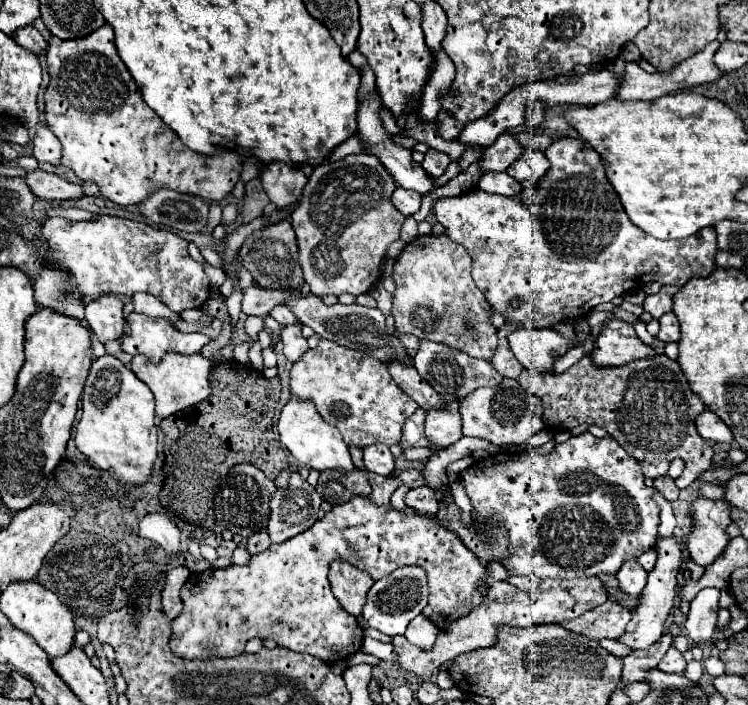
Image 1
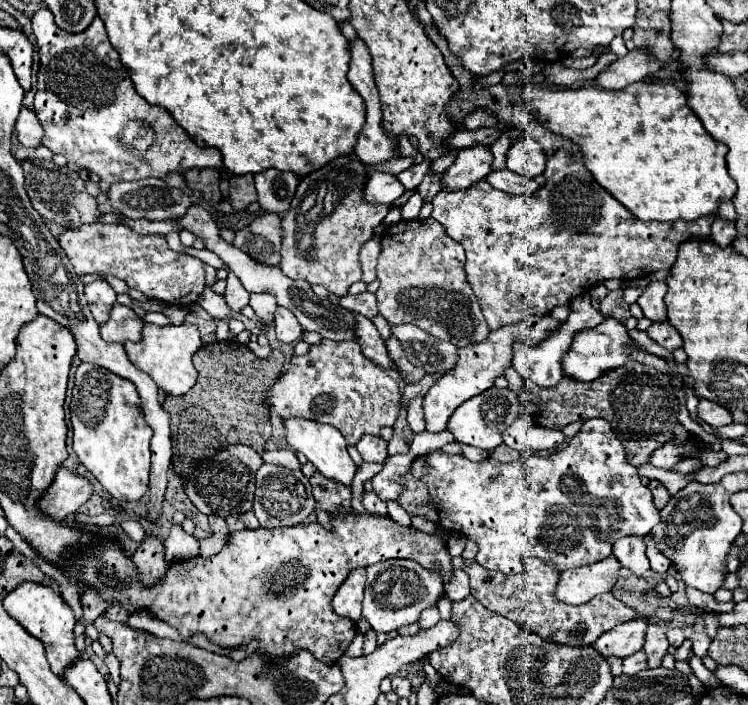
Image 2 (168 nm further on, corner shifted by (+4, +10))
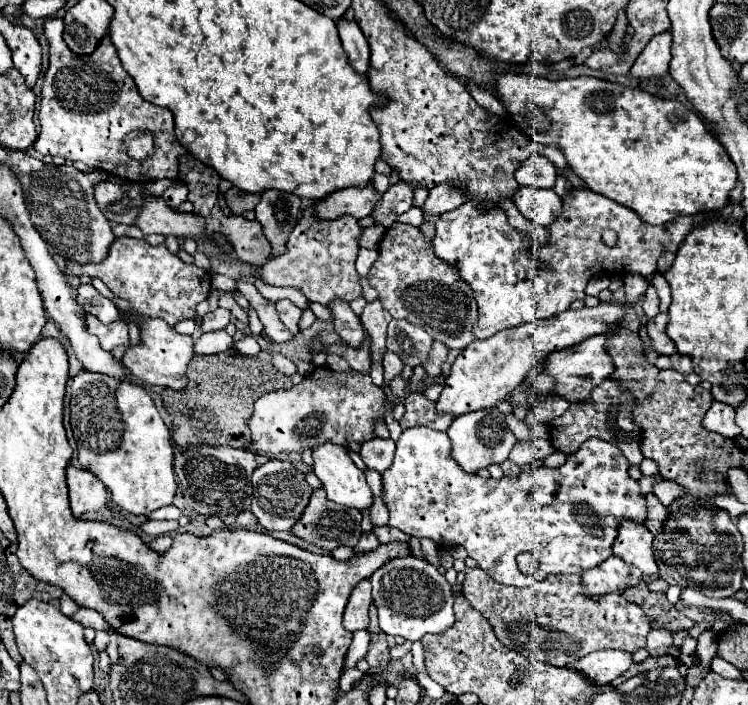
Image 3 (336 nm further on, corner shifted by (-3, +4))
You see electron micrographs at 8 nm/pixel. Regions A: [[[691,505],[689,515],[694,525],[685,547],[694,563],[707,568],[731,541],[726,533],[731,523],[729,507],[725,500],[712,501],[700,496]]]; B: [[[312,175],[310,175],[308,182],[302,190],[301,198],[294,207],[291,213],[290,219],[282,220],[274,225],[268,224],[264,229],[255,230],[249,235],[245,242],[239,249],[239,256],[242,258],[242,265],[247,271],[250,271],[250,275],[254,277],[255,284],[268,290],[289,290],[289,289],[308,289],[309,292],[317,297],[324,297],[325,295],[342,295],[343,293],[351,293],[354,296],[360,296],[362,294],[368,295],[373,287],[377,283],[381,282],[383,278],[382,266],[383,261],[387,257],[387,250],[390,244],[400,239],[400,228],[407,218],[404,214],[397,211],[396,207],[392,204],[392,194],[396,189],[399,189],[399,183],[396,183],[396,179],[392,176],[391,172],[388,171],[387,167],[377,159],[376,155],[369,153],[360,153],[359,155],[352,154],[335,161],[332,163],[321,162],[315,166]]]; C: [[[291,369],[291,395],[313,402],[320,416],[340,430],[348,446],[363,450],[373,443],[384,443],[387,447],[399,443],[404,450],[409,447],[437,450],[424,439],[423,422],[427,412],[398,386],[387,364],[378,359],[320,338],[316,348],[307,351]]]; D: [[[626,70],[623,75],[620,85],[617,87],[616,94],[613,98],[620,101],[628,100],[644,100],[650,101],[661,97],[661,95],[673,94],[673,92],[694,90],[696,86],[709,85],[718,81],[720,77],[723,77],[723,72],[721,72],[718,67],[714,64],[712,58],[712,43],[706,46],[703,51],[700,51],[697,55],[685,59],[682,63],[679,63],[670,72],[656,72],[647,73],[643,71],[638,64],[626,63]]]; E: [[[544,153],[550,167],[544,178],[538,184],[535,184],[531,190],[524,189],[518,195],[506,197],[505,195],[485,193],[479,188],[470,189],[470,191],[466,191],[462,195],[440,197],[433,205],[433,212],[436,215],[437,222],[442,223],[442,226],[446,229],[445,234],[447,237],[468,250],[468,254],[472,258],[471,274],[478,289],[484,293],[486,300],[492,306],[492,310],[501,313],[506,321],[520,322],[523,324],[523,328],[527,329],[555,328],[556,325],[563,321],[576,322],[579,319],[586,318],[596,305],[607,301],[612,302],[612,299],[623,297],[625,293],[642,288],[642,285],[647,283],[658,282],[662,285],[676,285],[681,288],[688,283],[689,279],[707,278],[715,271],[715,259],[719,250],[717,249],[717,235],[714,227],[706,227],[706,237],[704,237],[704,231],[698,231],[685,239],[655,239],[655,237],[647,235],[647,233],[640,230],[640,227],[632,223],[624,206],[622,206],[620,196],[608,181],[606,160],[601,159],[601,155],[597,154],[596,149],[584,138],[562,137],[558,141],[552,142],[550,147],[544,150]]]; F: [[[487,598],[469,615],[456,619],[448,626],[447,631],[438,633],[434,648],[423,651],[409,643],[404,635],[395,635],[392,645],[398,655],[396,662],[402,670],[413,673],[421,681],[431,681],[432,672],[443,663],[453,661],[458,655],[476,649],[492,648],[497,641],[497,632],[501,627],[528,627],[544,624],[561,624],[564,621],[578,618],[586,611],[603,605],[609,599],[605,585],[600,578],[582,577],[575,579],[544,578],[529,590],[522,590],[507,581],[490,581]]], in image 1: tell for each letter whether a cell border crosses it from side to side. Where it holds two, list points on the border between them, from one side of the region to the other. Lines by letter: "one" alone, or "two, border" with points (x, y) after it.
A: one
B: two, border (290, 219), (297, 241), (298, 262), (301, 266), (306, 286)
C: two, border (418, 407), (403, 423), (399, 443)
D: one
E: one
F: one

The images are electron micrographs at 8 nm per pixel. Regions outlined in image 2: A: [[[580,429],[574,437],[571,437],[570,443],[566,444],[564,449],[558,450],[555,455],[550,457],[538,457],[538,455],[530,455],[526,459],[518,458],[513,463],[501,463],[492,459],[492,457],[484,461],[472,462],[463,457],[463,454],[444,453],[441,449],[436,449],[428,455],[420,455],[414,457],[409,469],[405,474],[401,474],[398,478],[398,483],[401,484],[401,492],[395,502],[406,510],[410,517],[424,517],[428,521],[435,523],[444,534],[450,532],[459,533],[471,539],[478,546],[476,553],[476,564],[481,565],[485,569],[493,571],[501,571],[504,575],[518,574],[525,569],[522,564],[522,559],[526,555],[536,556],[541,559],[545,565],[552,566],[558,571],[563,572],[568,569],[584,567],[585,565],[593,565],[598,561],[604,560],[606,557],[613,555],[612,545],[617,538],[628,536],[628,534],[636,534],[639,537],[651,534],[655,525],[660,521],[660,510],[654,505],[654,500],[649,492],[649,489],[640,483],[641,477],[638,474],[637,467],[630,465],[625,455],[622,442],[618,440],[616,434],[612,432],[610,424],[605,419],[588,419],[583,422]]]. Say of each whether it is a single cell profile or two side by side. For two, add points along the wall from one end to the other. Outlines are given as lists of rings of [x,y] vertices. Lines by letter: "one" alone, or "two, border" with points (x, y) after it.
A: one

